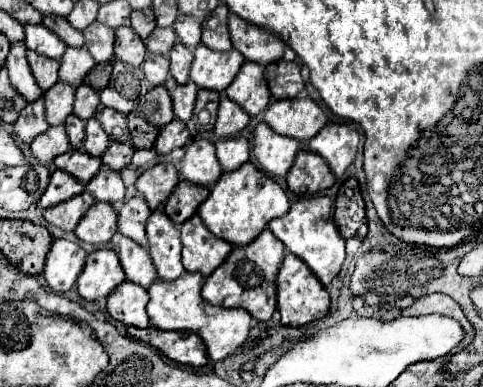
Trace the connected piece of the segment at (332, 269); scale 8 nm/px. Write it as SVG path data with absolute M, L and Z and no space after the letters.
M317 196L293 202L289 212L285 216L279 216L271 220L269 224L271 232L285 244L285 248L301 258L311 272L323 282L329 284L341 270L341 264L345 260L345 238L335 226L333 220L333 202L329 196Z

